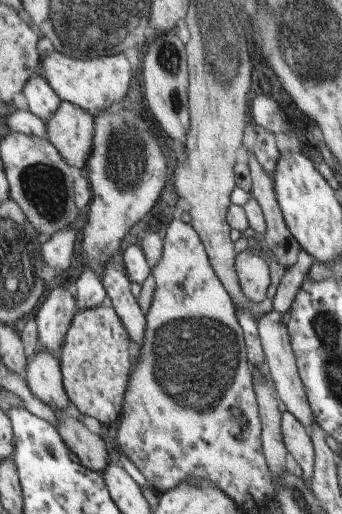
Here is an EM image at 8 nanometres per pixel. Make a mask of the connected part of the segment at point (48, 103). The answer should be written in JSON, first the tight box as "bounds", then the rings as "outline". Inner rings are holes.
{"bounds":[20,76,60,122],"outline":[[[31,76],[20,91],[27,102],[28,112],[46,122],[59,107],[60,99],[49,87],[45,78]]]}

